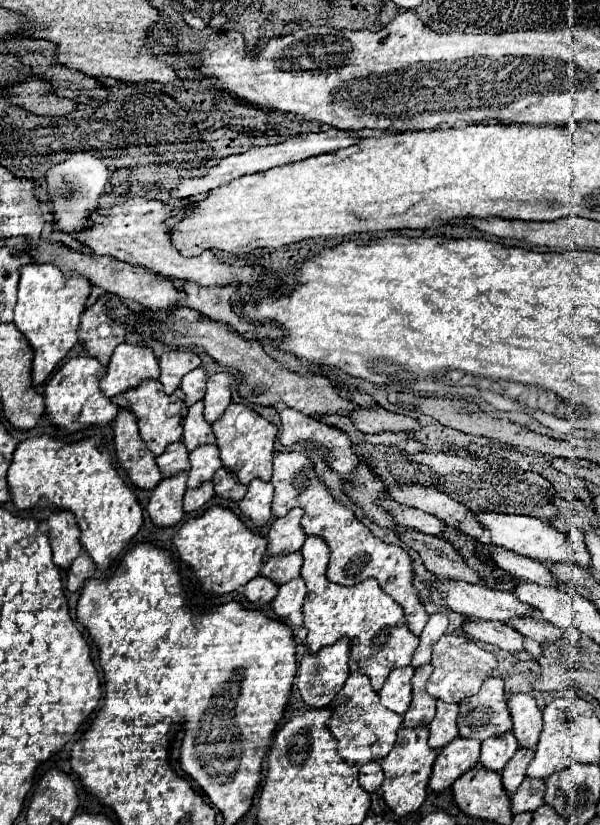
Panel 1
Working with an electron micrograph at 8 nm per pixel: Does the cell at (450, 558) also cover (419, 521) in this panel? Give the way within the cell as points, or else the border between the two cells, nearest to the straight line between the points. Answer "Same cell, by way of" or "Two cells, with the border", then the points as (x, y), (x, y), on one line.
Two cells, with the border (404, 529), (421, 531), (422, 533), (427, 533), (428, 535), (441, 536)

